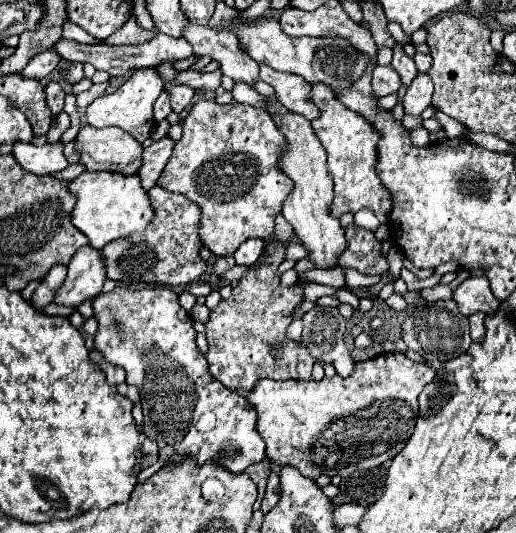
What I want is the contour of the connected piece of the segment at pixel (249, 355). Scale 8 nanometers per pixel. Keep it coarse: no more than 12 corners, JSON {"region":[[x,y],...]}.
{"region":[[270,240],[204,324],[208,370],[246,396],[262,378],[308,380],[288,340],[304,284],[280,286]]}

